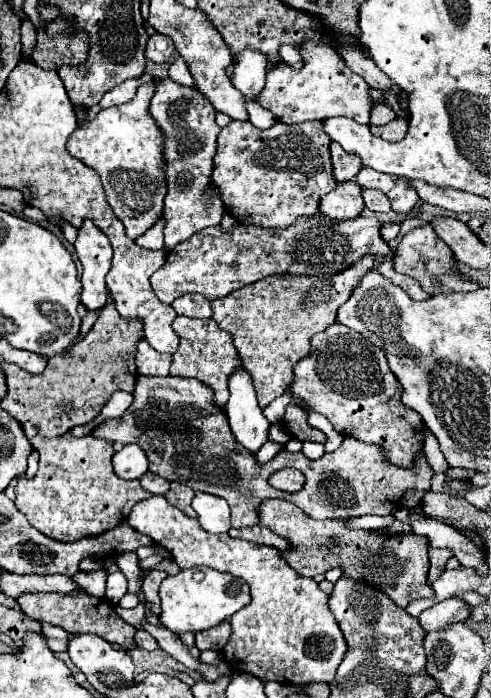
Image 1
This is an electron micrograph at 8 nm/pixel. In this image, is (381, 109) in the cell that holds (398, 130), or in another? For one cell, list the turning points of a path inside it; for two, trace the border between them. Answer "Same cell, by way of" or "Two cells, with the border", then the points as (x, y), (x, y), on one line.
Two cells, with the border (370, 125), (379, 126), (389, 124), (390, 122), (392, 122), (392, 120), (395, 120), (397, 117)

